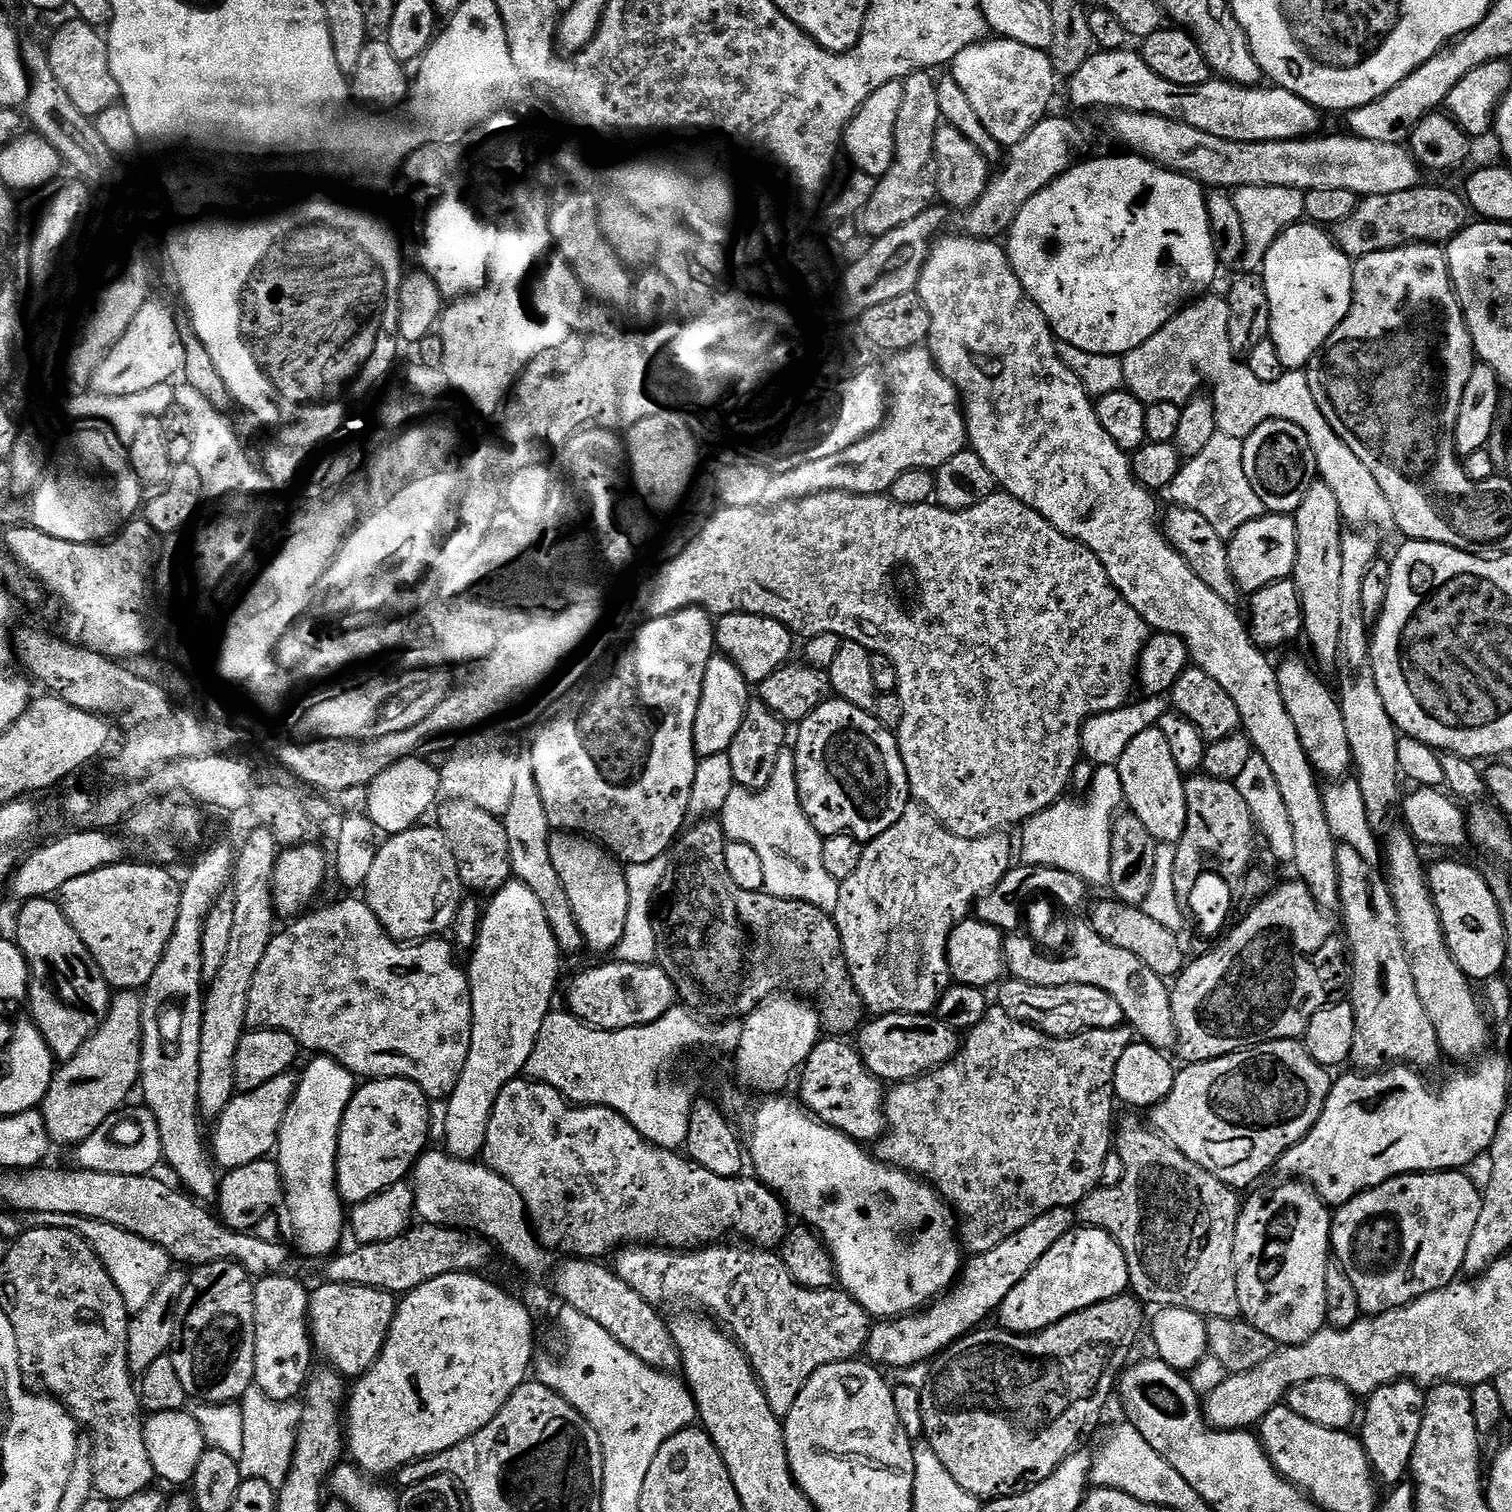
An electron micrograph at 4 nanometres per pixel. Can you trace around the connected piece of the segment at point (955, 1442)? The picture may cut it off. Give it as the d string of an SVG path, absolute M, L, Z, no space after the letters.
M1125 1294L1123 1296L1115 1296L1109 1300L1103 1300L1098 1302L1094 1306L1090 1306L1086 1310L1078 1310L1074 1314L1070 1314L1066 1318L1059 1321L1050 1328L1044 1328L1041 1332L1030 1332L1027 1334L1021 1334L1018 1332L1010 1332L1003 1327L995 1326L996 1328L988 1328L989 1326L981 1327L979 1330L967 1335L963 1340L957 1340L947 1352L943 1353L942 1359L939 1361L940 1369L931 1373L928 1385L921 1391L920 1397L922 1398L922 1418L924 1419L924 1440L934 1450L934 1454L938 1454L938 1462L942 1462L942 1466L946 1466L946 1470L950 1470L950 1478L954 1478L954 1482L958 1482L958 1486L962 1486L962 1490L966 1490L971 1496L976 1497L981 1502L991 1502L994 1500L1001 1500L1007 1496L1018 1496L1021 1492L1027 1492L1029 1488L1038 1486L1042 1482L1046 1482L1046 1478L1050 1478L1058 1470L1058 1466L1062 1466L1062 1462L1067 1456L1071 1456L1073 1452L1077 1451L1081 1447L1080 1444L1096 1427L1100 1424L1100 1419L1104 1416L1104 1407L1108 1404L1108 1399L1113 1399L1114 1389L1118 1384L1118 1377L1121 1375L1123 1369L1129 1367L1130 1361L1133 1359L1132 1351L1136 1348L1136 1343L1140 1340L1140 1331L1145 1331L1146 1328L1146 1316L1144 1320L1144 1311L1146 1311L1145 1305L1141 1303L1135 1295Z

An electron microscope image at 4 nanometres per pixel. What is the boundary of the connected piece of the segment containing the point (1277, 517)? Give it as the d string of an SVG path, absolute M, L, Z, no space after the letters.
M1265 514L1254 522L1248 522L1246 526L1237 530L1235 536L1231 537L1228 557L1231 560L1232 573L1240 586L1241 593L1251 594L1279 580L1289 579L1298 558L1298 534L1295 519L1288 514Z

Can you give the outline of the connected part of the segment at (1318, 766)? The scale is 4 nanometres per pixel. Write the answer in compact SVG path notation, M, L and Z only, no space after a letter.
M1288 656L1279 661L1276 677L1282 690L1282 702L1294 721L1294 730L1298 730L1298 742L1306 750L1306 758L1321 777L1344 778L1353 771L1350 737L1346 735L1346 718L1342 718L1337 693L1332 692L1320 681L1320 676L1304 660Z

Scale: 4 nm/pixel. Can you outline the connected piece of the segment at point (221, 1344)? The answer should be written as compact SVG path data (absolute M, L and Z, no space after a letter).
M218 1260L210 1265L197 1267L191 1274L190 1279L185 1283L183 1292L178 1297L178 1311L175 1313L176 1321L176 1341L172 1343L171 1357L174 1362L174 1370L178 1370L178 1378L182 1381L182 1386L186 1394L193 1401L201 1404L235 1404L243 1401L248 1388L254 1384L254 1280L243 1265L233 1260Z

